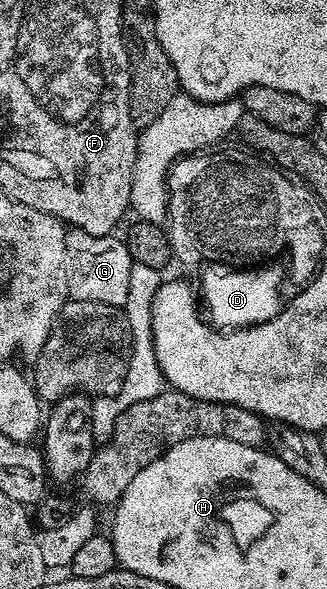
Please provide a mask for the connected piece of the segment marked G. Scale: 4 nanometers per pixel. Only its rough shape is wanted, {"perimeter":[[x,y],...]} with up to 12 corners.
{"perimeter":[[69,230],[68,293],[123,309],[132,254],[123,238]]}

